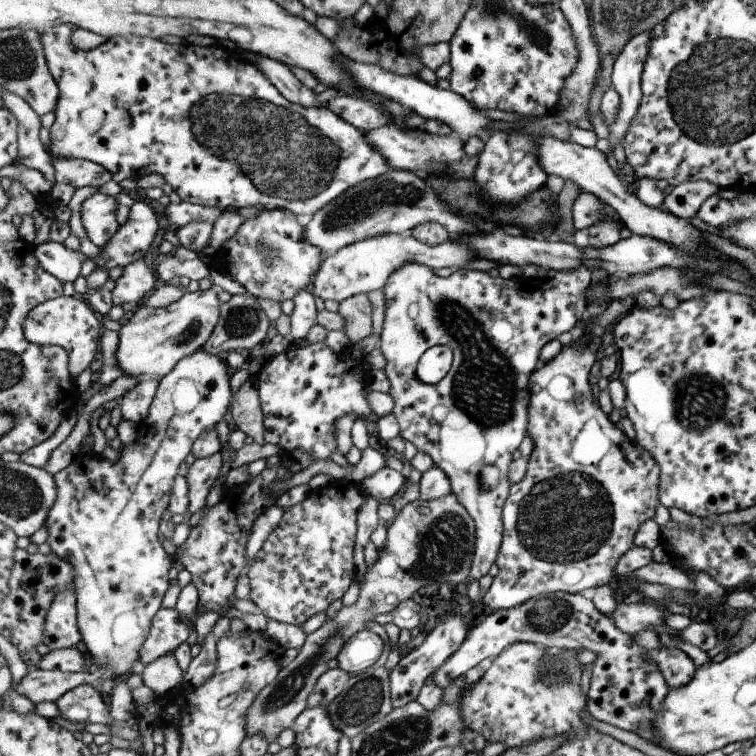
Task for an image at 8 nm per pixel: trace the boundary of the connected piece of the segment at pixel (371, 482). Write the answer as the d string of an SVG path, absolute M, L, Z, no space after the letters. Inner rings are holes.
M386 467L373 477L363 480L360 485L365 486L365 490L375 499L398 501L405 482L407 478L401 472Z

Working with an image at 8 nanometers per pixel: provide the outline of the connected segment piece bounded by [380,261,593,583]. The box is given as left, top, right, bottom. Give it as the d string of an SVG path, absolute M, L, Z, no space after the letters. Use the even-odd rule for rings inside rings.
M410 261L404 267L399 268L388 280L387 285L383 288L386 297L386 320L381 338L380 350L385 354L388 364L386 367L386 376L391 384L390 394L396 403L394 414L398 419L402 438L410 441L418 451L427 453L434 460L436 466L439 466L448 476L452 483L453 493L457 499L463 504L471 514L473 520L476 521L476 552L475 559L471 568L471 573L467 583L473 580L479 580L488 574L491 566L498 562L502 550L504 539L504 507L510 496L511 482L507 472L512 468L515 461L515 452L528 442L528 424L530 422L530 403L532 402L532 375L538 370L541 352L548 343L556 340L565 334L565 332L576 333L577 322L585 318L588 306L588 291L592 286L593 273L587 267L582 265L569 271L557 271L553 277L548 278L513 278L513 280L505 280L498 276L491 276L487 272L477 272L477 270L457 269L448 278L439 278L435 274L435 270L428 265L423 265L417 261ZM438 345L449 345L454 353L454 366L444 380L438 384L429 385L423 382L417 375L418 365L423 354L432 347Z

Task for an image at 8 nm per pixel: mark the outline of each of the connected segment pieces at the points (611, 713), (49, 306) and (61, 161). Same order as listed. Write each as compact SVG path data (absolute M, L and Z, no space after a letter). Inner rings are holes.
M567 592L549 593L527 600L522 606L510 610L493 611L486 620L475 629L470 630L468 639L461 649L432 677L439 688L449 687L456 679L465 675L471 668L475 668L485 658L498 658L505 650L516 643L536 643L551 649L588 649L597 653L596 660L592 663L591 676L588 688L588 710L597 721L614 725L619 729L636 733L645 740L652 742L654 739L653 721L657 715L661 702L664 702L668 692L667 684L657 669L657 664L648 659L648 651L633 642L633 635L622 632L608 615L602 614L599 608L585 598L583 594Z
M63 296L33 308L31 315L25 322L24 332L28 340L34 344L58 345L65 348L71 358L72 375L76 378L97 358L105 330L102 328L101 316L93 310L87 301Z
M55 156L54 168L56 182L72 185L75 189L89 185L101 188L113 179L107 168L84 159Z

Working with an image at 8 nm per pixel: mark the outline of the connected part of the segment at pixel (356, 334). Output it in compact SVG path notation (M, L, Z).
M367 294L350 297L340 303L338 313L345 320L345 335L354 344L365 341L372 334L372 305Z

